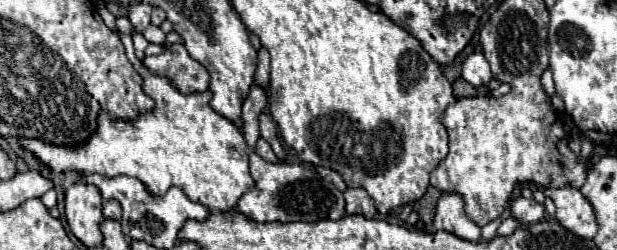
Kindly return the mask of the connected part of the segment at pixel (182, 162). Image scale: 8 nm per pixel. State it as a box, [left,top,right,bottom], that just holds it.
[18,32,252,210]

